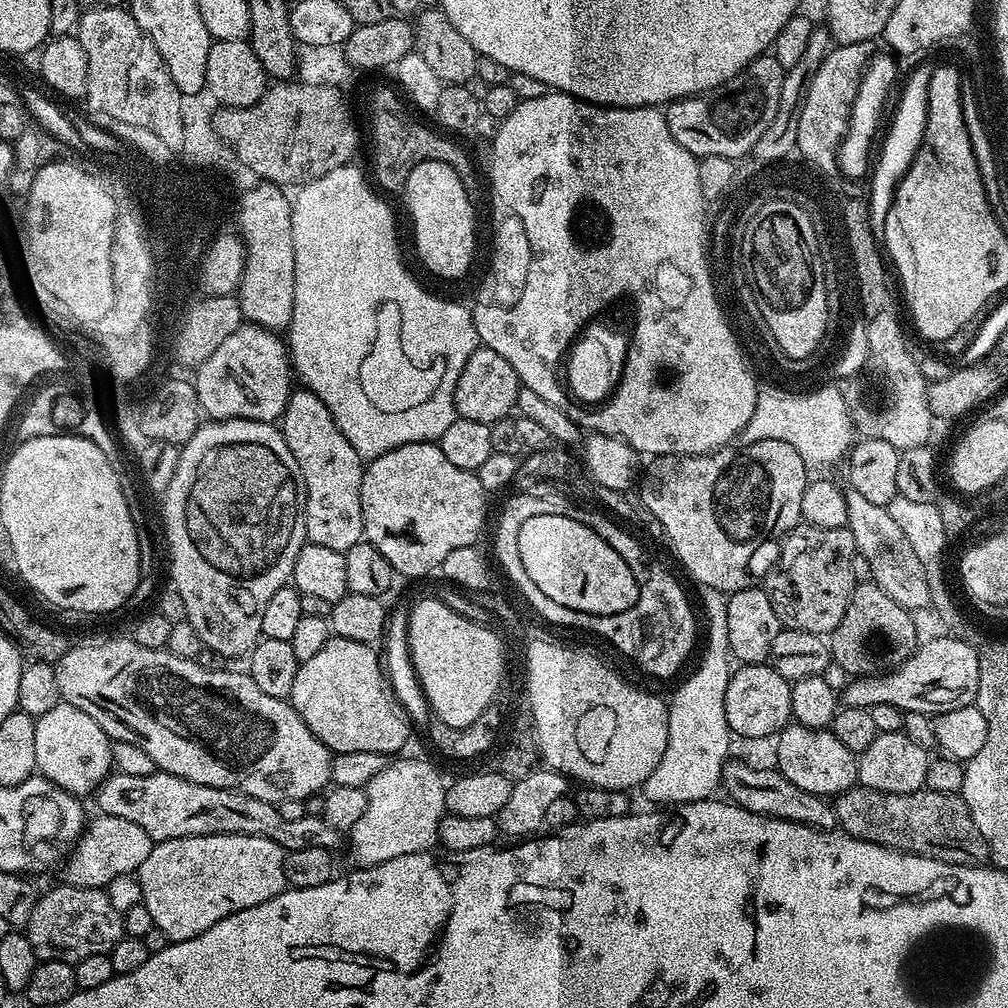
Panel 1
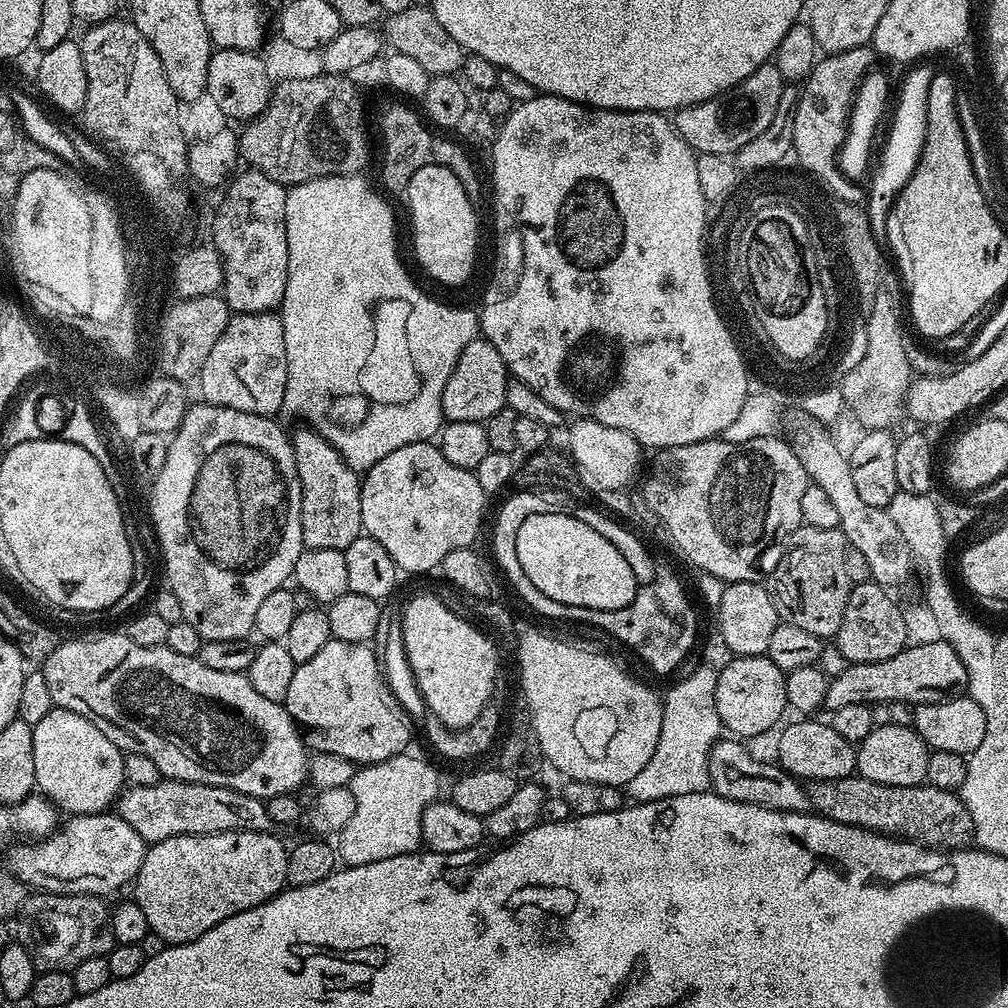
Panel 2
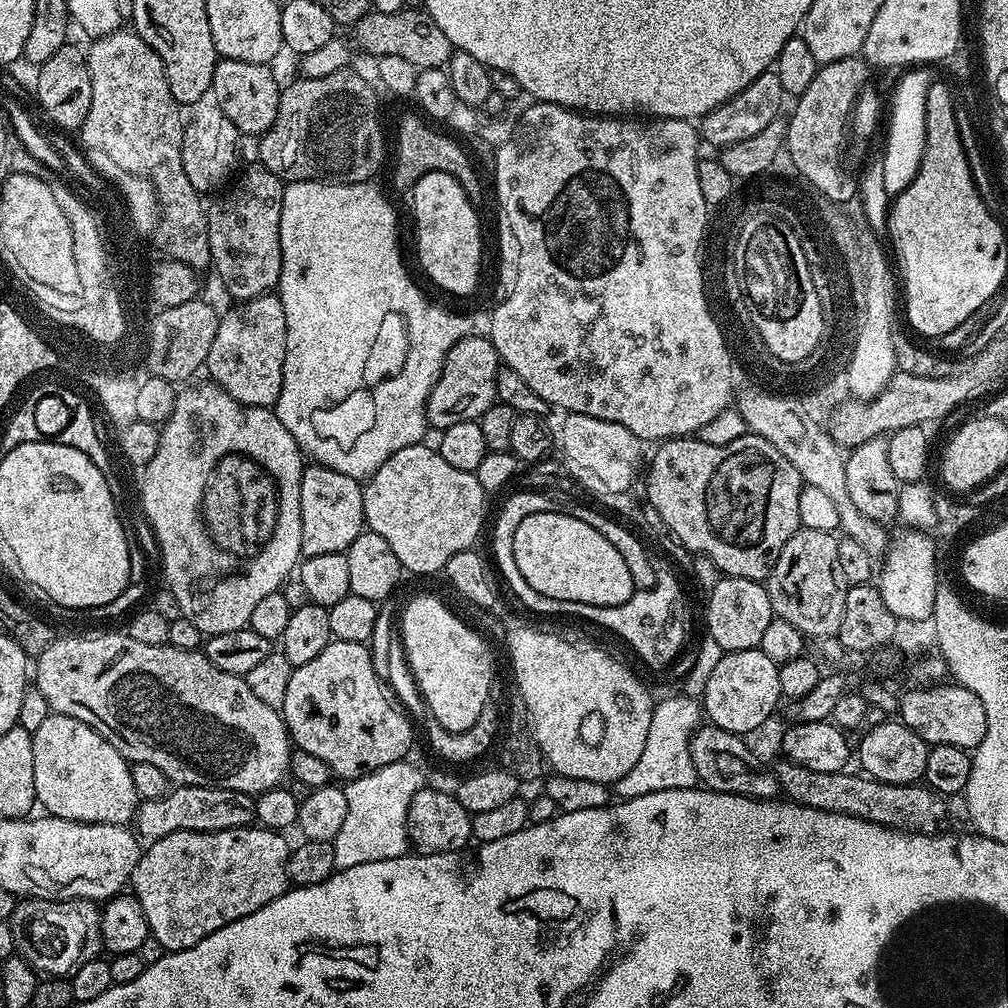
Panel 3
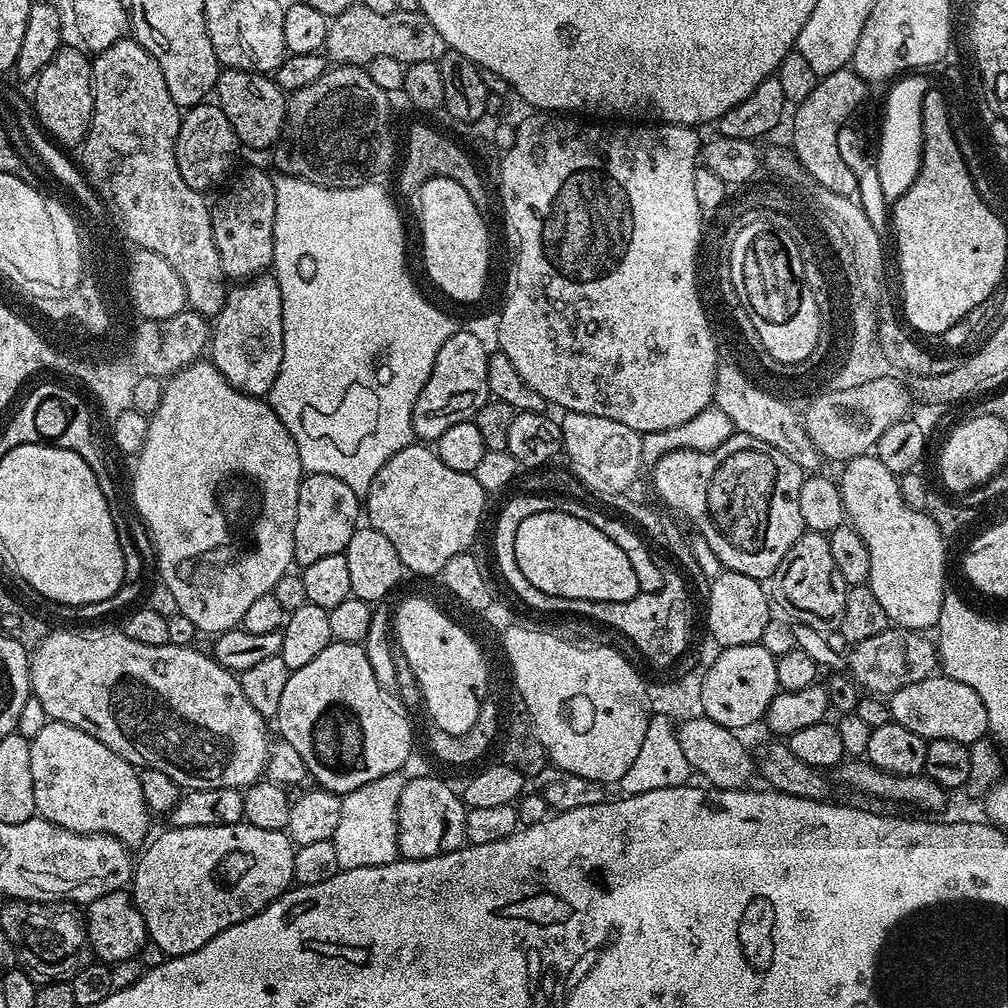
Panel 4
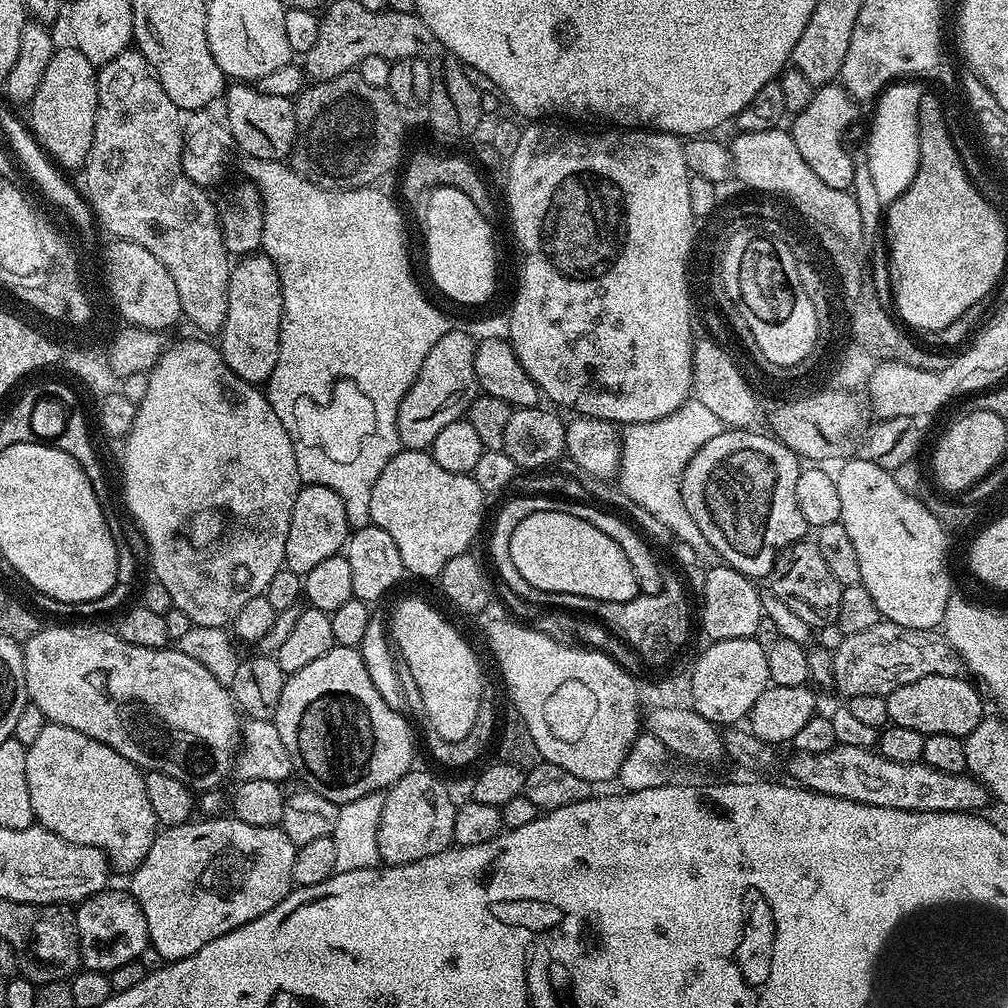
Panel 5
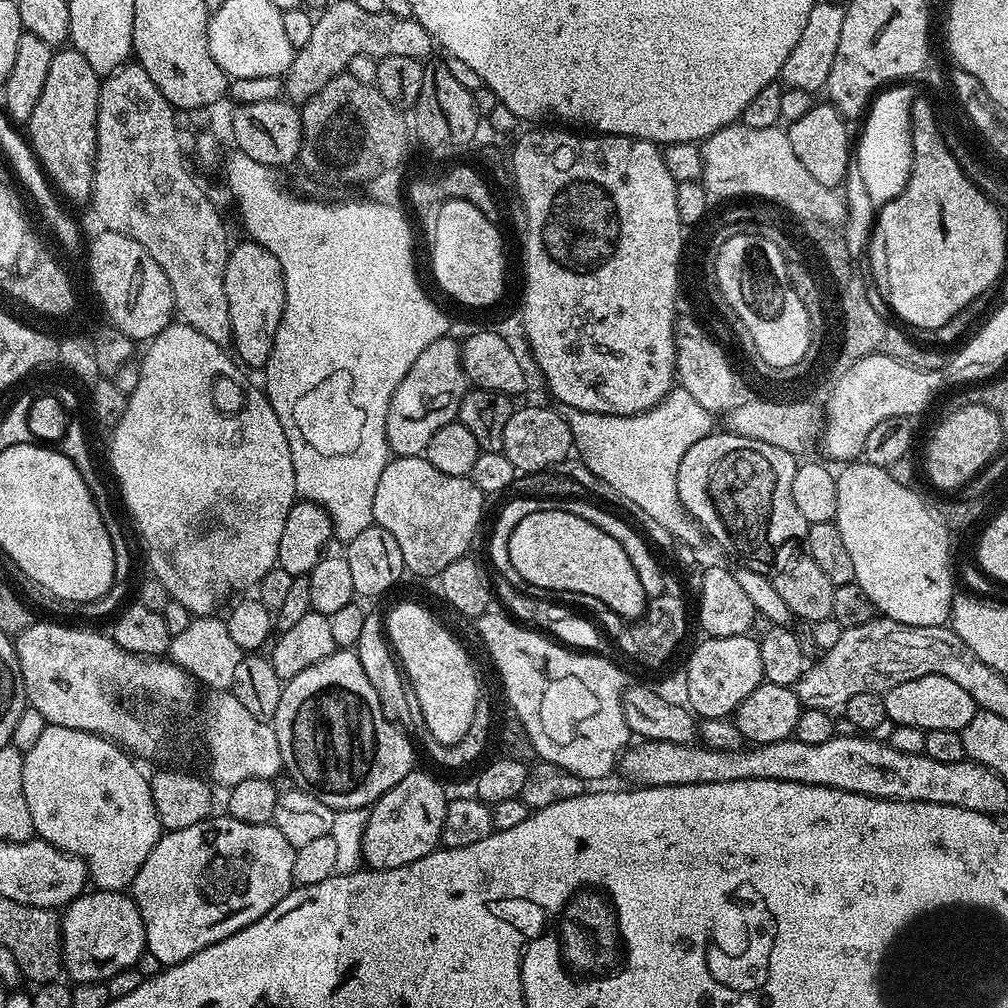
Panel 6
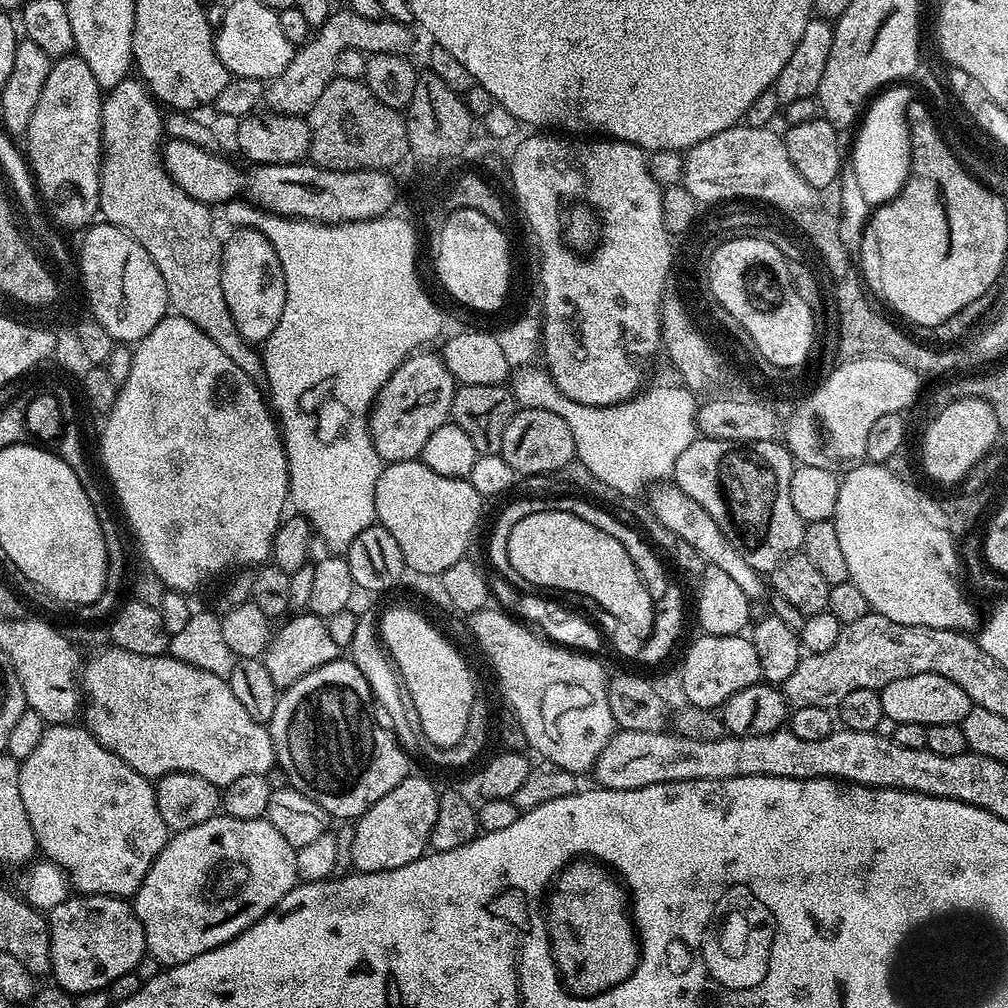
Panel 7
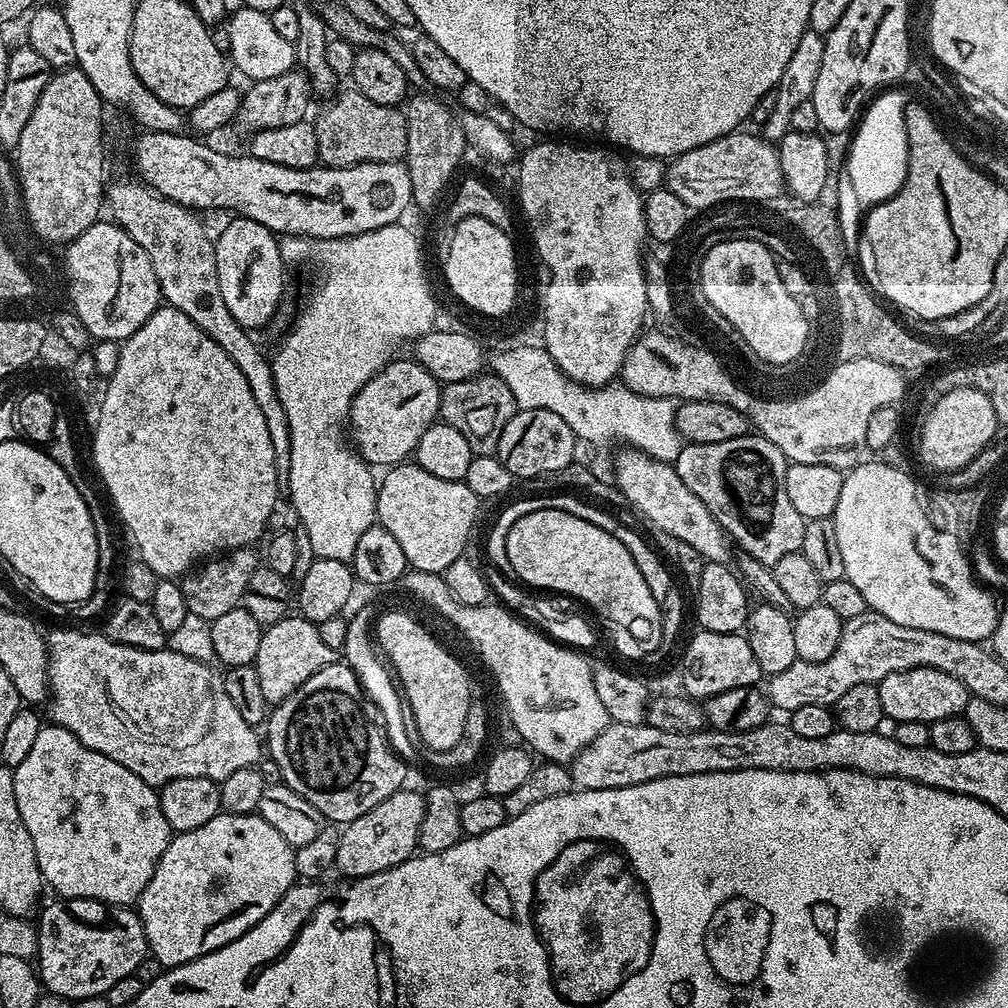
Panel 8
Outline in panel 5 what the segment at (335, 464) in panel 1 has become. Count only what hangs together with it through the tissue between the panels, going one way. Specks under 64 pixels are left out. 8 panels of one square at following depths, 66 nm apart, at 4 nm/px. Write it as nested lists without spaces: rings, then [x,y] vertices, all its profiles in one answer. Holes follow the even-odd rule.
[[[304,484],[294,498],[294,510],[290,510],[290,530],[286,534],[284,567],[298,573],[301,578],[314,566],[326,562],[326,558],[341,555],[348,543],[350,525],[342,498],[330,486]]]

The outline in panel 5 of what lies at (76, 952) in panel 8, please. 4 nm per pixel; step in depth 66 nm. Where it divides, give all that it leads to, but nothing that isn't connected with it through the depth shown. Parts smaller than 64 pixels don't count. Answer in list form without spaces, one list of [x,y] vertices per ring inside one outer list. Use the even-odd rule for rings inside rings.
[[[109,886],[81,900],[75,913],[78,956],[84,968],[109,973],[126,962],[139,960],[142,950],[150,947],[146,918],[131,891],[119,892],[115,886]]]

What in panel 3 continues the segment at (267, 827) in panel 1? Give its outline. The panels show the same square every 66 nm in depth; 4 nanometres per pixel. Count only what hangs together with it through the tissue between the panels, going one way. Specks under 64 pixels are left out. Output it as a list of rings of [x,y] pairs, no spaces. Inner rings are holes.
[[[182,784],[173,787],[162,798],[140,800],[134,817],[134,828],[145,841],[151,842],[175,832],[221,832],[246,828],[255,818],[256,802],[249,793],[229,788]]]

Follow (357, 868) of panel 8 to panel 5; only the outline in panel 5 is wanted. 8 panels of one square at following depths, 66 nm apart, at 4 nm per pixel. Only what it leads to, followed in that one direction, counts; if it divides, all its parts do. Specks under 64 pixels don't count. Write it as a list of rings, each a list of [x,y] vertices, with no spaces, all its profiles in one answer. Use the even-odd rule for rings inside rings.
[[[407,772],[383,793],[381,822],[377,830],[380,860],[385,865],[409,864],[444,852],[454,844],[454,818],[458,807],[448,788],[432,772]]]

